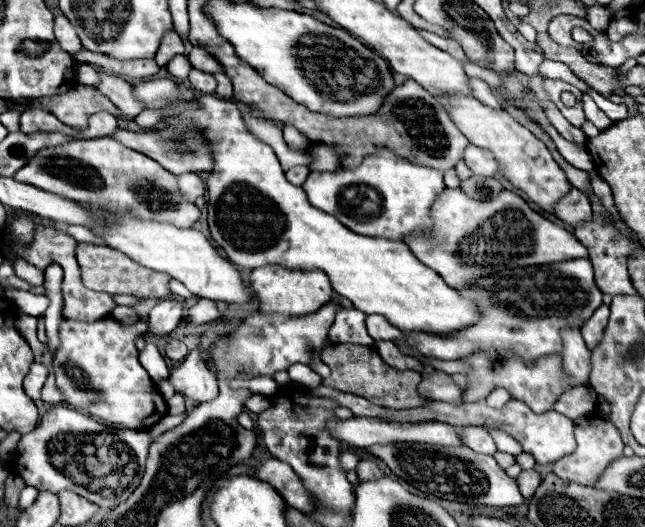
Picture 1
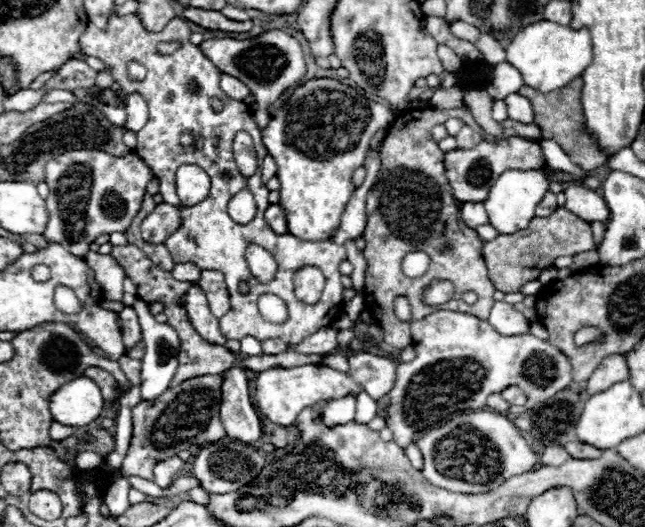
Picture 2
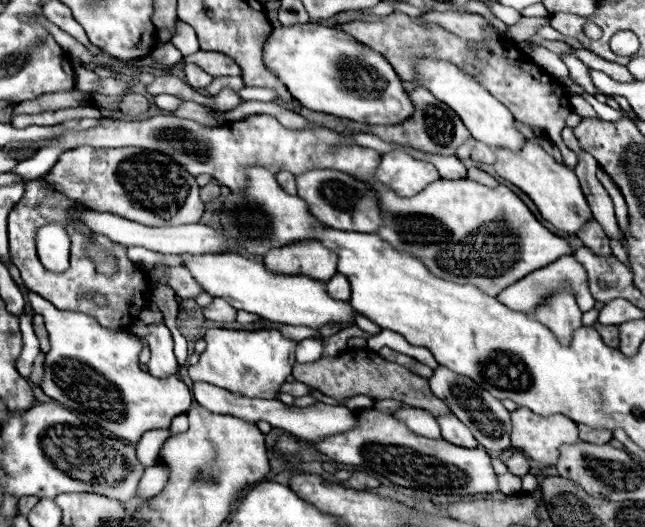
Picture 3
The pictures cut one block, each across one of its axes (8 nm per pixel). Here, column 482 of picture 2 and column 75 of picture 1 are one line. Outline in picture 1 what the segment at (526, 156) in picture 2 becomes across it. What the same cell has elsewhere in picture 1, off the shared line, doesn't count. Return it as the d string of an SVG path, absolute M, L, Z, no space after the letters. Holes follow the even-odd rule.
M114 138L74 140L42 148L14 174L14 180L76 202L108 204L110 208L134 208L140 218L170 222L178 228L190 228L200 216L200 210L180 196L174 174L164 170L152 158L120 146Z

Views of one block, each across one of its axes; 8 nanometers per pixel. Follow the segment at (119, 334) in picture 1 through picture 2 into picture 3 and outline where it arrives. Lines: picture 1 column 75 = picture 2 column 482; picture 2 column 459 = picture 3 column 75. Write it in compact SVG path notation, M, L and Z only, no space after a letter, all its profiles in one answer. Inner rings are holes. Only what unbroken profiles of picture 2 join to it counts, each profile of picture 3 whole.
M28 290L28 302L34 312L44 316L48 338L50 338L50 350L46 352L46 358L44 358L44 378L40 382L40 388L44 390L46 396L84 414L104 434L118 438L132 446L136 446L140 442L142 434L146 434L150 430L168 430L172 418L190 410L192 394L182 380L178 380L176 376L158 380L158 378L152 378L148 372L140 370L138 354L144 348L140 338L128 336L124 332L108 330L108 328L100 326L96 322L96 318L92 318L88 314L58 310L48 300L40 298L40 294L34 294L32 290Z

